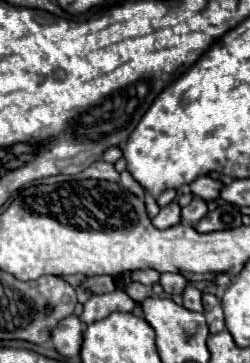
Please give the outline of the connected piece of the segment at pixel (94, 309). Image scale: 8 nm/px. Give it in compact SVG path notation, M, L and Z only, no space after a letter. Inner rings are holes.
M116 289L114 293L106 293L106 295L92 295L84 303L84 311L82 311L80 319L82 319L82 323L90 325L94 321L108 317L114 311L132 311L134 305L136 303L122 289Z

